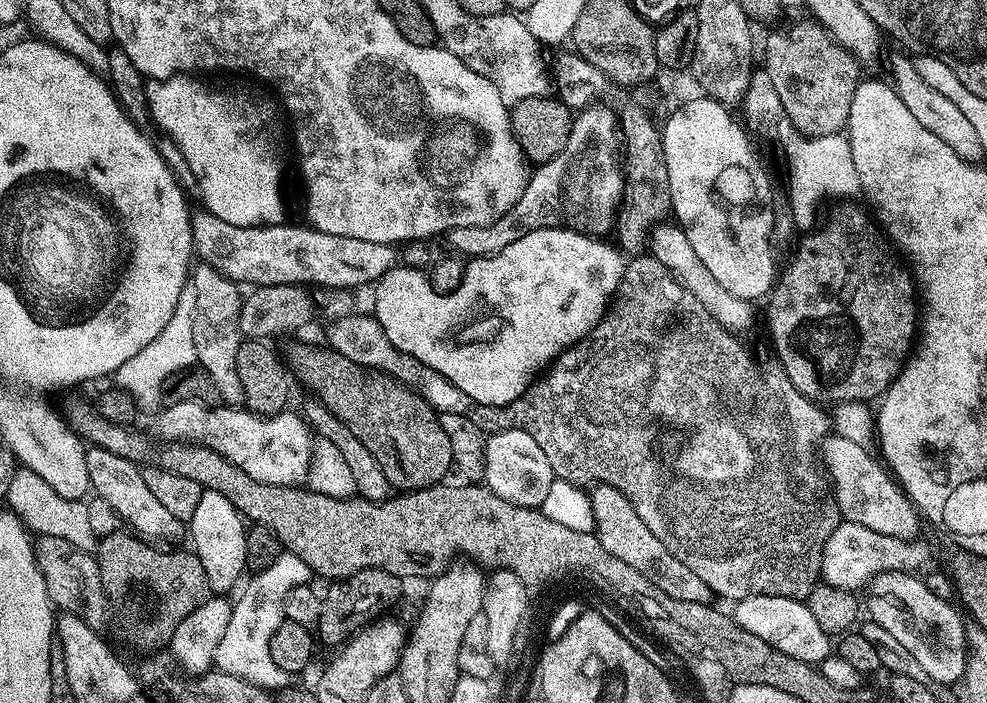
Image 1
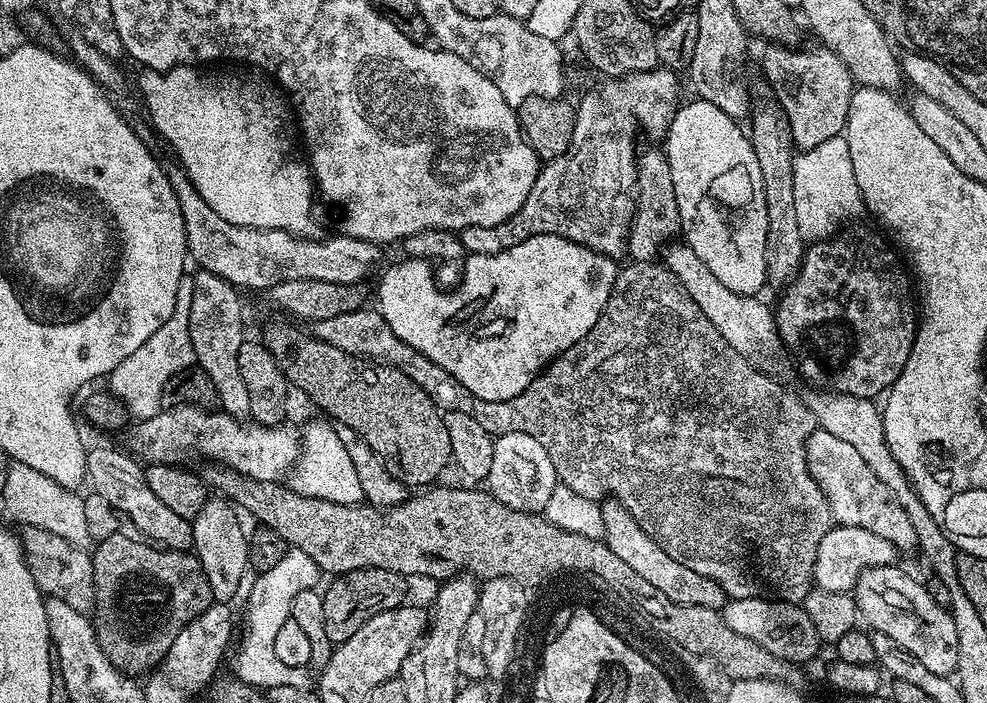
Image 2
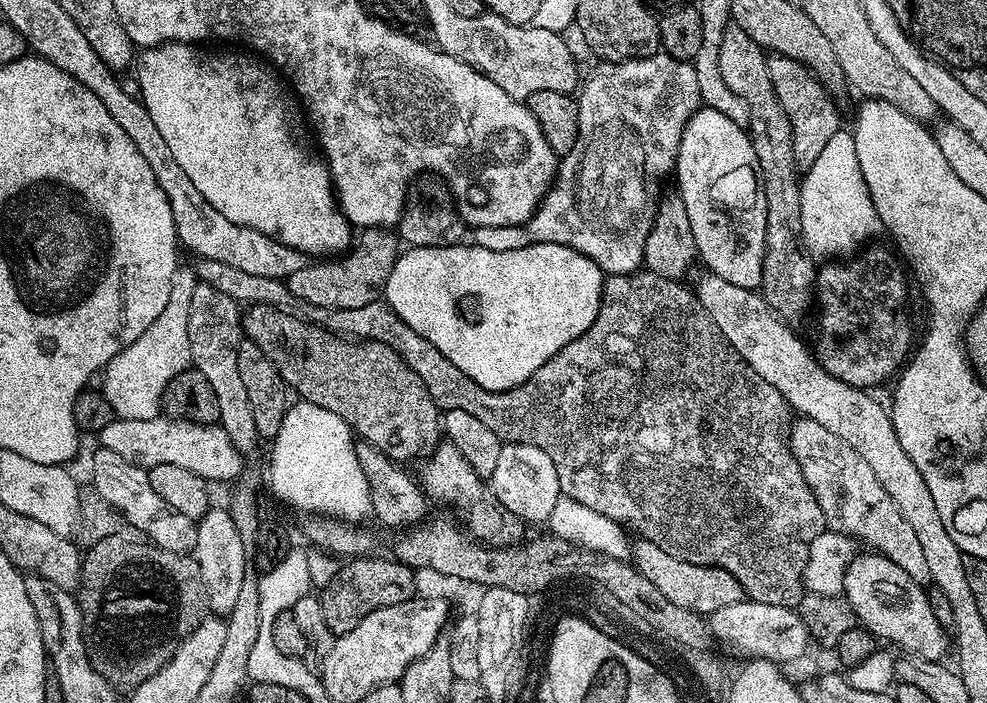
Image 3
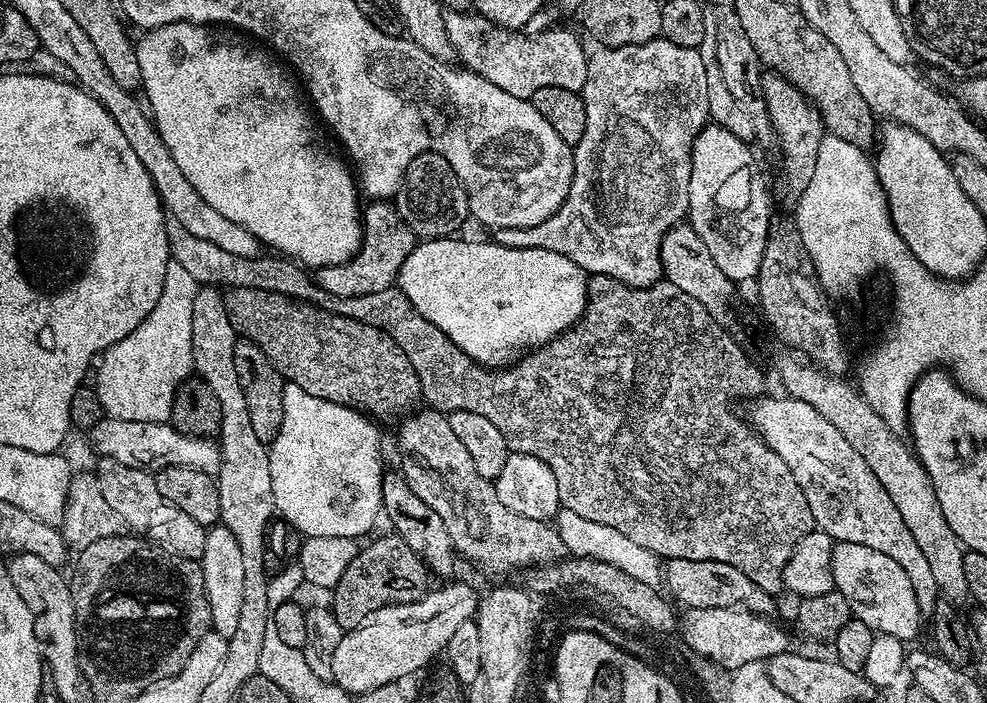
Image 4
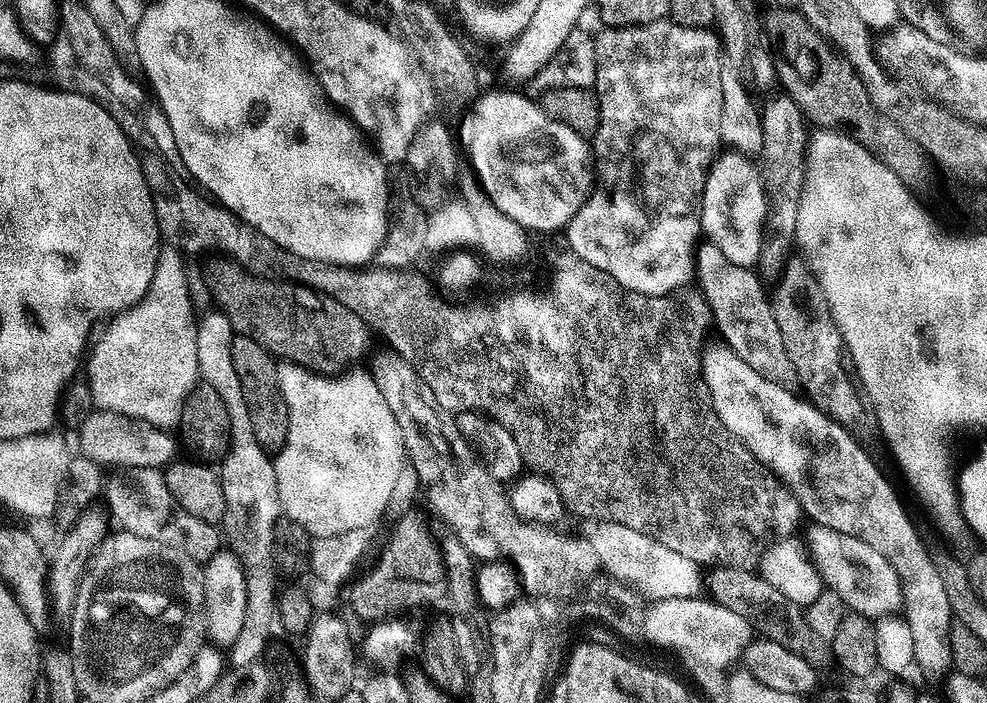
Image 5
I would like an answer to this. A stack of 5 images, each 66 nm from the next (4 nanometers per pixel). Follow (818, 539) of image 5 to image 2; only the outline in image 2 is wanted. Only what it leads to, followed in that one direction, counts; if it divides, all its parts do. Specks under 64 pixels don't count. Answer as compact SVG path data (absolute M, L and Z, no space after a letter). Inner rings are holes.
M891 564L867 568L858 578L854 595L859 615L872 632L886 634L886 638L893 640L898 648L914 654L914 658L918 658L918 662L922 662L922 666L926 666L926 670L932 670L934 674L951 677L955 673L958 666L958 630L954 628L954 618L949 609L938 606L938 602L930 598L919 579L916 581L914 577L907 576L900 566Z

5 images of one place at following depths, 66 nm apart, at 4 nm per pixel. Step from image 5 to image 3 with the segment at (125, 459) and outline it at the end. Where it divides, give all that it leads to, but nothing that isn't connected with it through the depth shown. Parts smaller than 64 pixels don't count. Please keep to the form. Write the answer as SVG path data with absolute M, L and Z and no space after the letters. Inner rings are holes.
M163 414L149 420L113 418L110 426L98 433L99 447L114 450L134 466L145 470L154 466L182 466L209 482L232 480L240 472L242 453L230 442L219 423L199 424L193 420L174 420Z

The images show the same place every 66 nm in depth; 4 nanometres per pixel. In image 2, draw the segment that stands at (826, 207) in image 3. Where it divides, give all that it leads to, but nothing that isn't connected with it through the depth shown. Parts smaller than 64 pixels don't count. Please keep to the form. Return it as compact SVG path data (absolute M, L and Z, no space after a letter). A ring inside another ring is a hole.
M843 135L822 142L822 146L801 151L795 157L794 206L798 213L798 230L808 242L819 242L837 235L836 224L847 225L851 216L862 212L854 162L850 162L850 146Z

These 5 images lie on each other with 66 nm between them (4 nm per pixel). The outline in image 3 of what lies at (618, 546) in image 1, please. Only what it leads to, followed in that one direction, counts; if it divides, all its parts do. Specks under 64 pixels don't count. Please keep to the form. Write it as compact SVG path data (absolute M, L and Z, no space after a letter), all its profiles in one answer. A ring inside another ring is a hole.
M637 539L631 545L630 556L636 569L660 591L665 598L670 598L674 606L682 606L682 610L694 610L698 615L708 618L712 613L726 606L734 606L745 599L744 587L730 574L730 570L722 570L718 566L698 566L694 562L686 562L682 558L674 558L674 554L666 554L662 546L654 546L654 542Z

